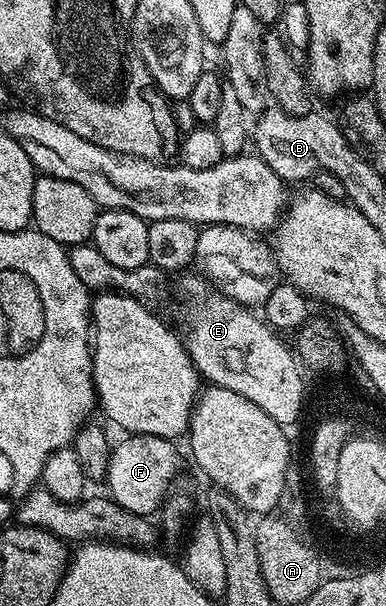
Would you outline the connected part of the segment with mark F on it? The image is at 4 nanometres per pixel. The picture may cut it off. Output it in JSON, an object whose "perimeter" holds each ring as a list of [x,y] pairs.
{"perimeter":[[[133,434],[117,441],[112,447],[106,479],[112,501],[141,516],[155,515],[173,489],[172,481],[180,470],[180,454],[172,446],[175,445],[169,439],[149,434]]]}

